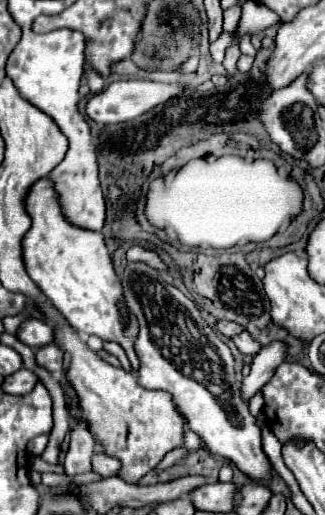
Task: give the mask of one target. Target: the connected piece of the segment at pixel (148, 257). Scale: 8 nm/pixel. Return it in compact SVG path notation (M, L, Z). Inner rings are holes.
M131 247L129 251L127 251L127 261L129 263L135 263L135 261L141 261L141 263L147 263L147 265L151 265L151 267L157 267L157 269L165 269L165 265L161 263L161 259L157 257L157 253L153 253L153 251L147 251L147 249L143 249L143 247Z

